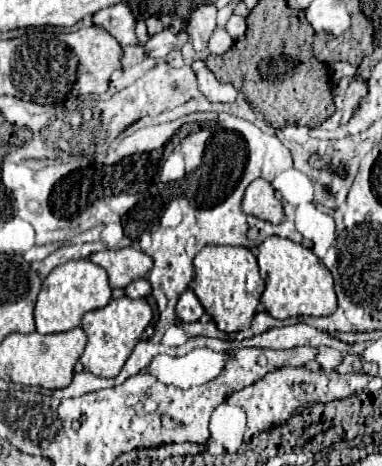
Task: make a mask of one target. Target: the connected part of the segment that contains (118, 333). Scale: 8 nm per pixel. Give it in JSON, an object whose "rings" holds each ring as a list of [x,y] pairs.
{"rings":[[[123,296],[119,300],[111,300],[105,308],[87,312],[83,316],[83,330],[89,338],[89,342],[81,356],[81,364],[95,376],[115,378],[121,372],[121,368],[125,366],[127,358],[131,356],[135,344],[141,340],[141,334],[149,326],[151,318],[153,318],[153,310],[145,298],[133,300],[127,296]]]}

